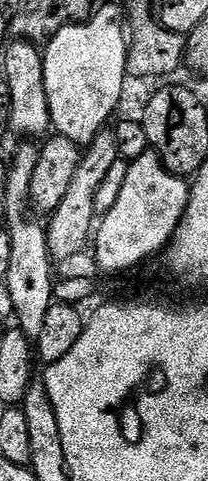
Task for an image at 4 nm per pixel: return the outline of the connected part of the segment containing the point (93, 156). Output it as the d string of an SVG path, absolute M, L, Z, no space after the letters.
M111 129L101 130L94 140L83 147L80 163L77 171L74 172L73 180L69 190L66 192L62 204L58 204L56 210L51 211L52 218L46 222L49 252L57 263L68 262L75 254L80 254L84 250L84 245L89 245L94 234L94 227L98 222L98 215L94 208L94 196L98 196L98 188L102 185L102 180L106 180L110 168L114 168L116 162L121 161L118 152L118 140Z

